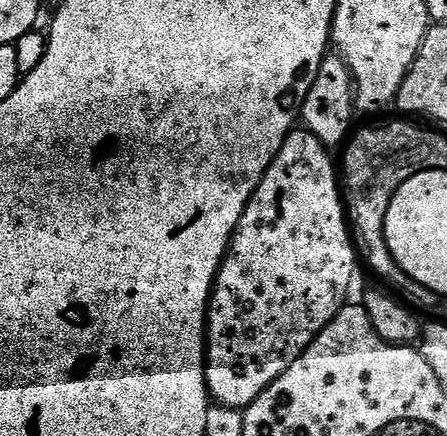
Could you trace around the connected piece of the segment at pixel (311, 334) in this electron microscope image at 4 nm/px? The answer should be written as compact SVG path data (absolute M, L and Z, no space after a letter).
M303 127L294 128L281 150L275 155L271 167L267 167L259 187L253 192L252 199L247 203L239 219L237 230L233 233L231 248L217 272L217 284L213 286L213 295L209 299L205 382L209 384L210 398L216 404L244 411L252 401L259 399L259 395L263 395L263 391L267 391L267 387L271 387L271 383L275 383L275 379L279 379L279 375L283 375L283 371L287 371L287 367L291 367L291 363L295 363L295 359L299 359L299 355L304 353L305 348L333 322L335 315L346 304L345 296L353 285L353 272L356 271L357 265L359 266L359 258L353 244L347 210L343 204L343 193L339 188L339 169L335 161L329 157L332 157L330 150L326 149L323 143L319 143L315 135L311 135Z

